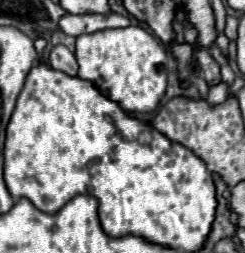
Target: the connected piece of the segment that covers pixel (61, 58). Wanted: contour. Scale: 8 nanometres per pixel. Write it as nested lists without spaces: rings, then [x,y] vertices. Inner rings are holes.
[[[63,45],[53,47],[49,61],[51,61],[51,67],[53,67],[55,71],[61,71],[61,73],[65,73],[65,75],[77,77],[77,69],[79,69],[79,67],[77,67],[77,59],[75,59],[75,55],[73,55],[67,47],[63,47]]]

